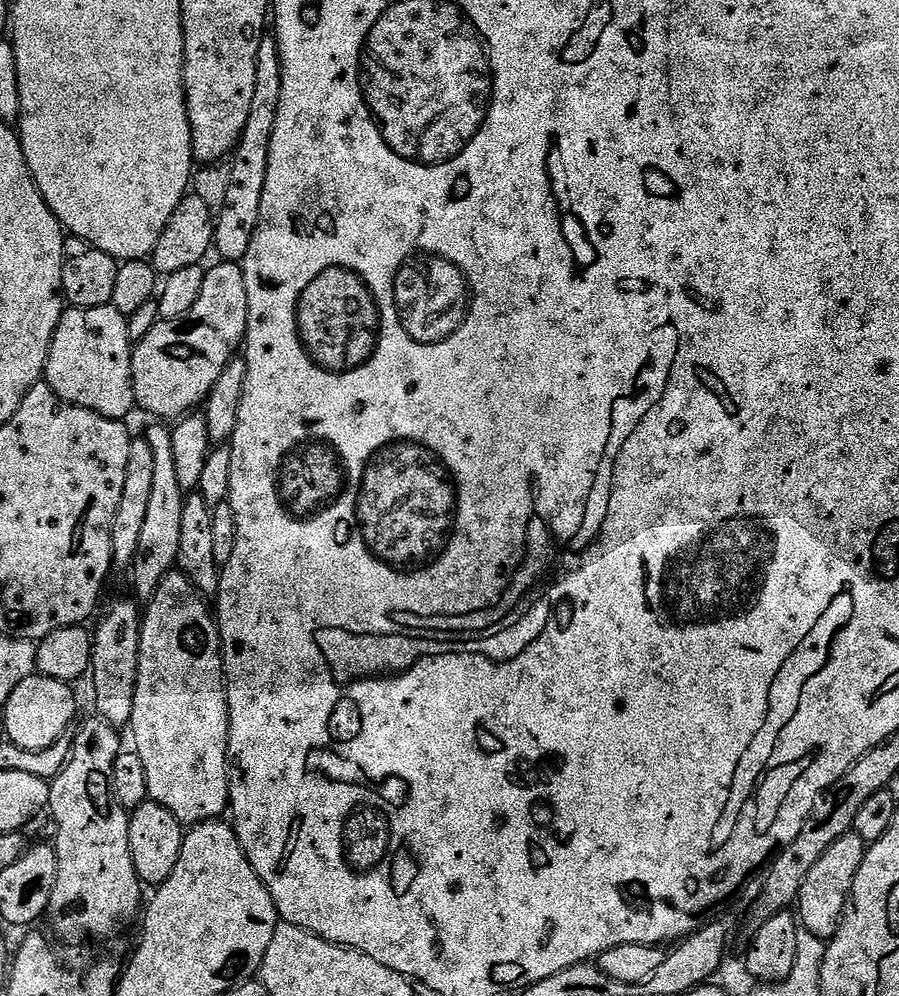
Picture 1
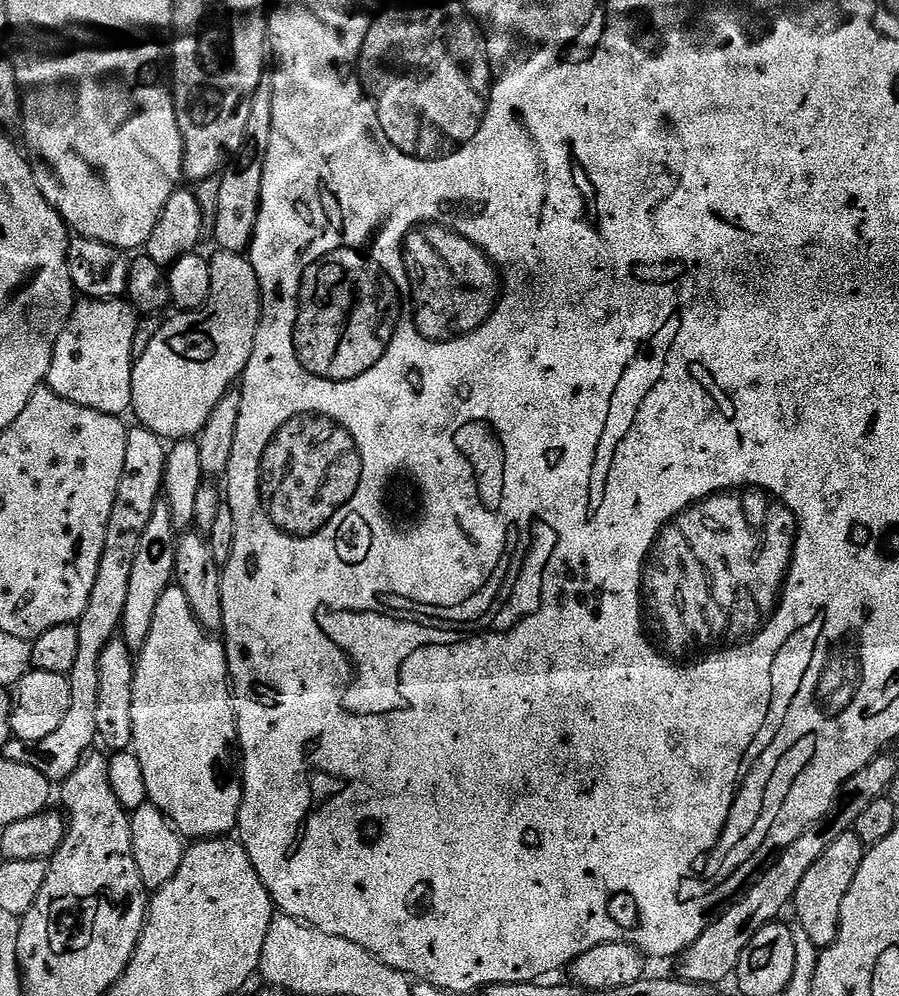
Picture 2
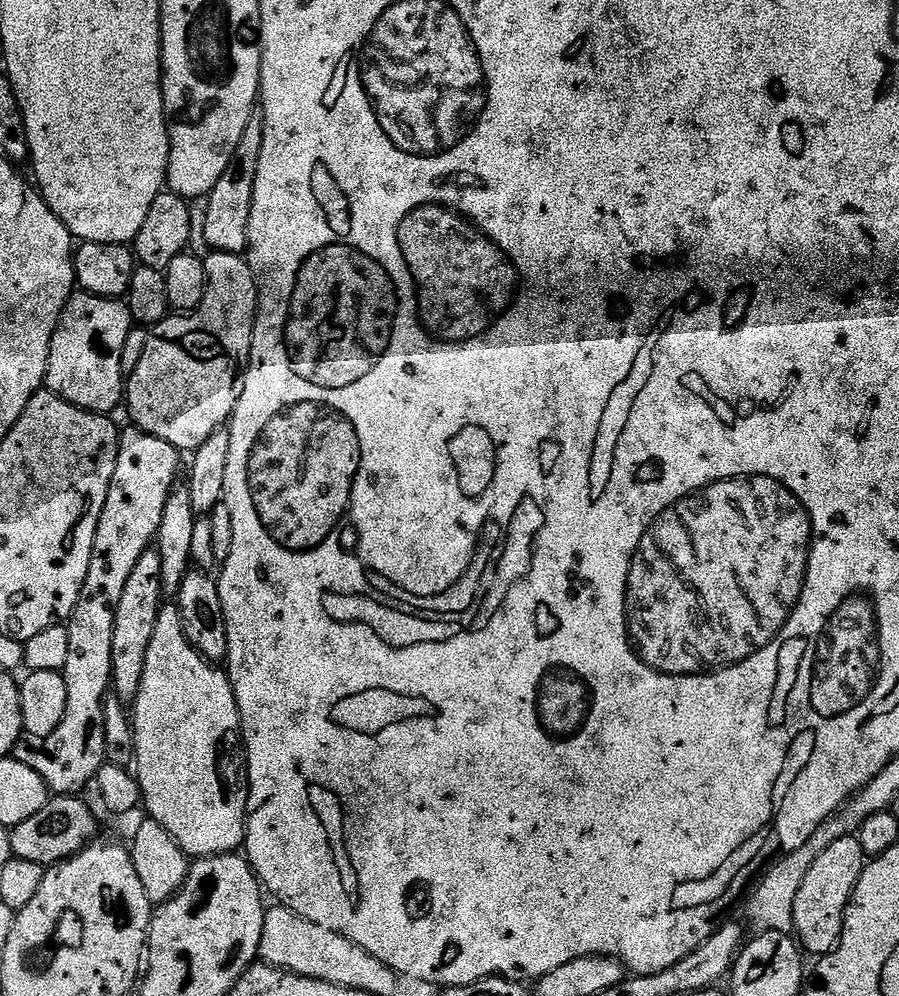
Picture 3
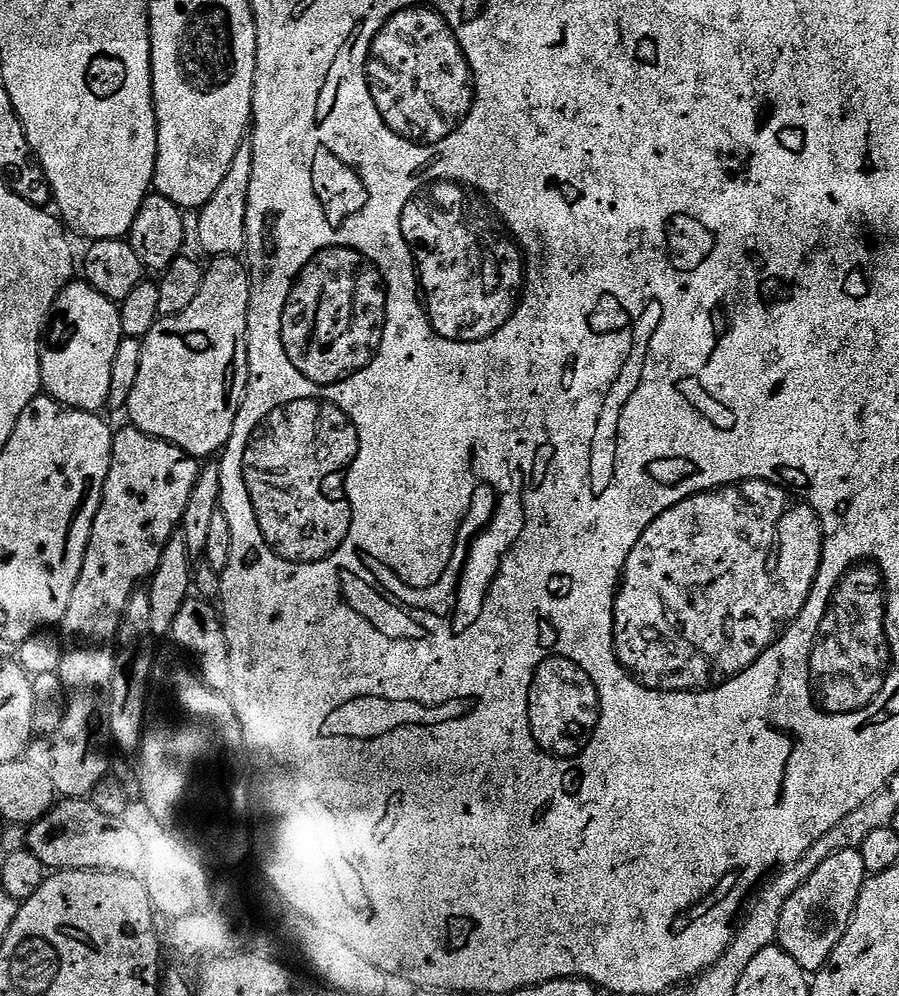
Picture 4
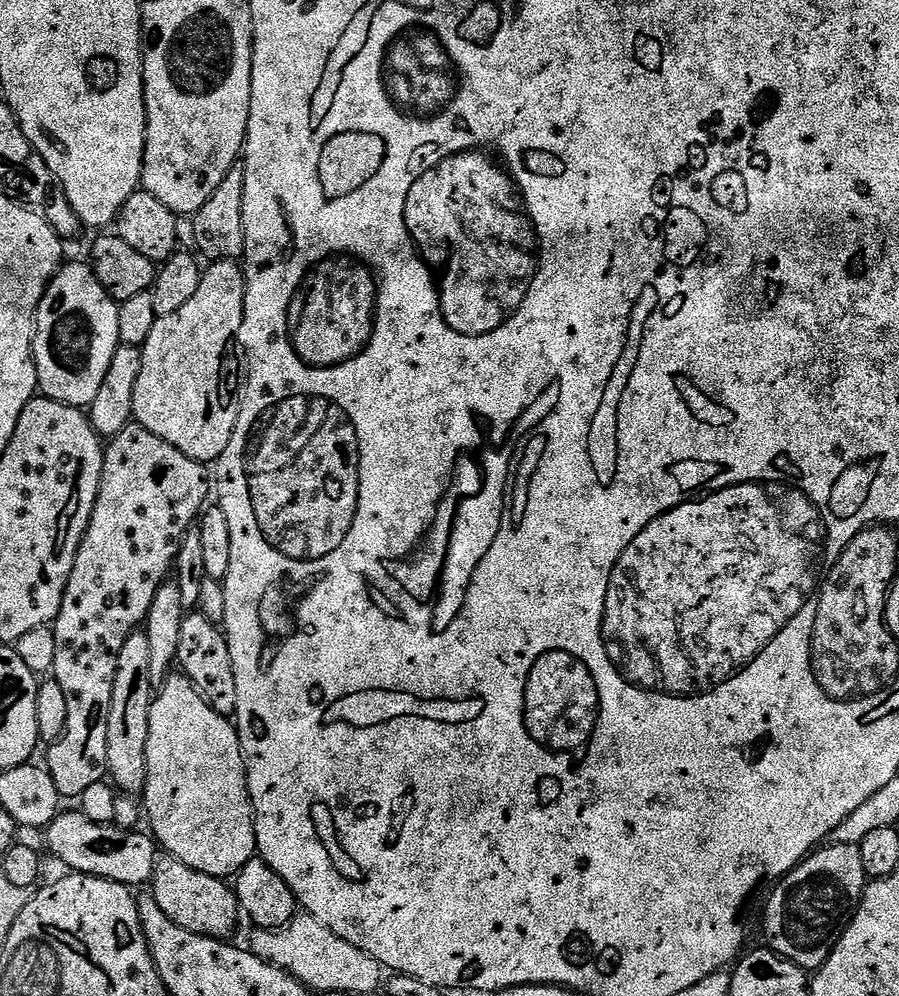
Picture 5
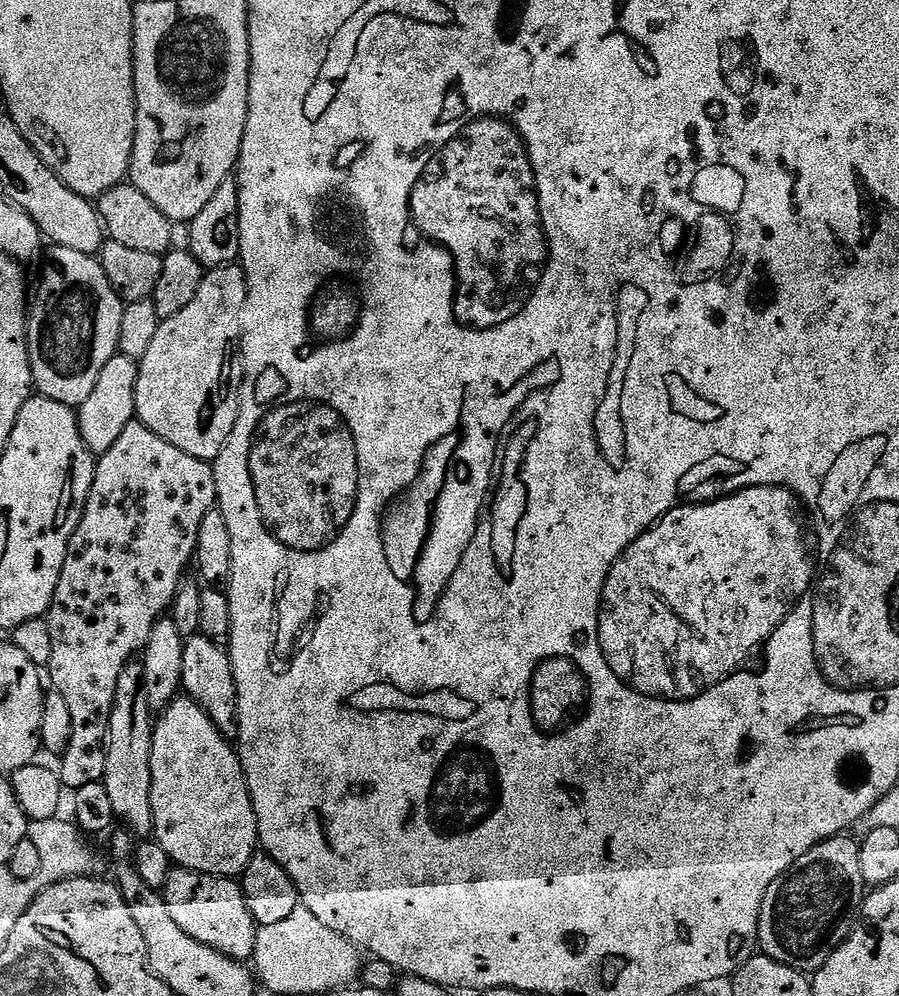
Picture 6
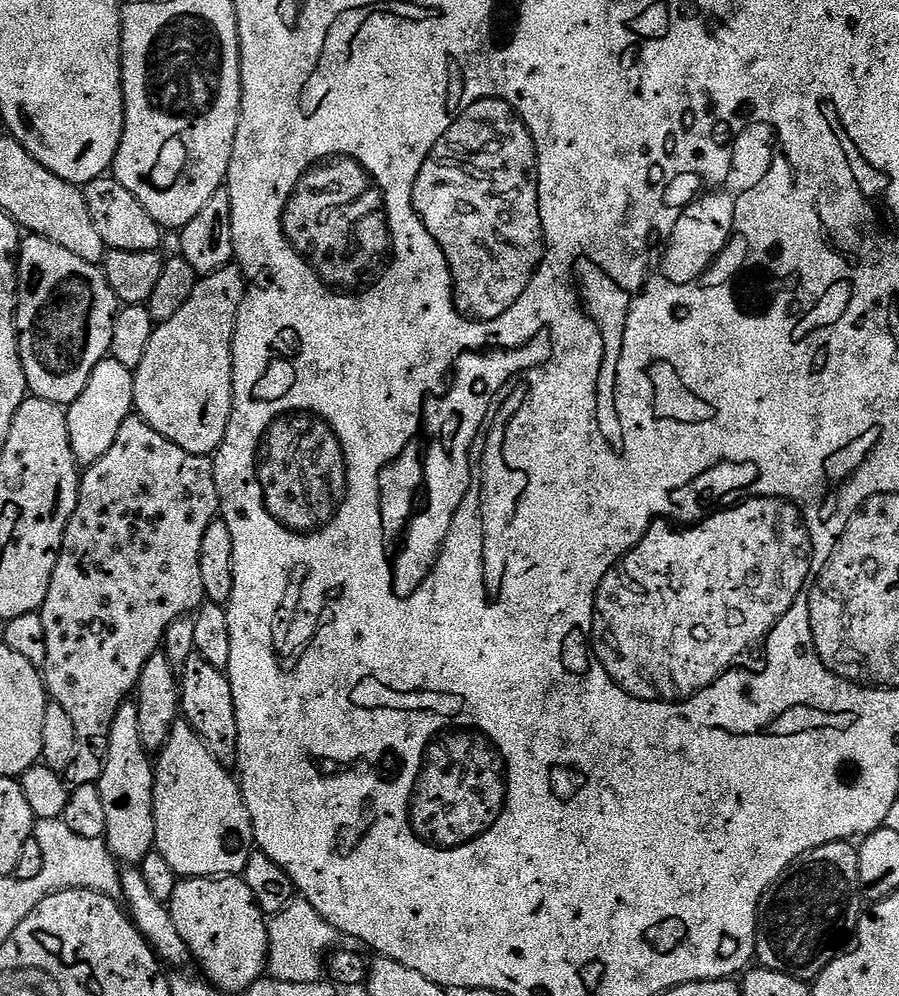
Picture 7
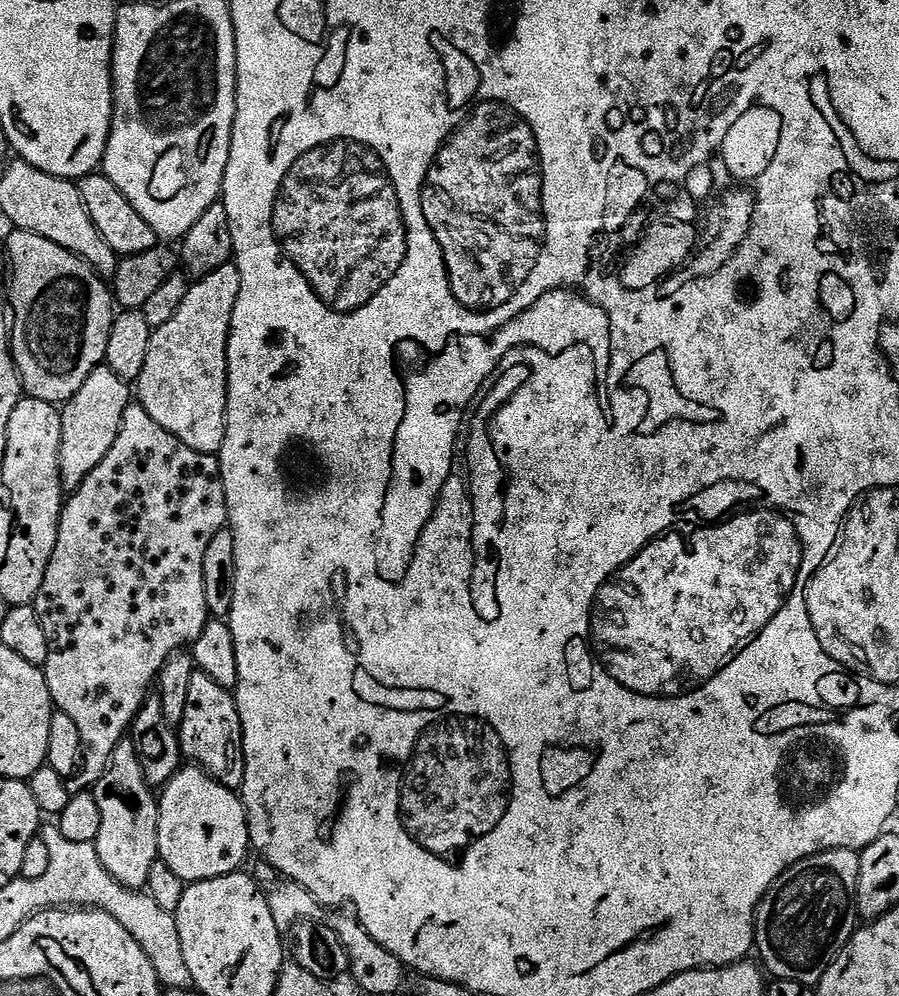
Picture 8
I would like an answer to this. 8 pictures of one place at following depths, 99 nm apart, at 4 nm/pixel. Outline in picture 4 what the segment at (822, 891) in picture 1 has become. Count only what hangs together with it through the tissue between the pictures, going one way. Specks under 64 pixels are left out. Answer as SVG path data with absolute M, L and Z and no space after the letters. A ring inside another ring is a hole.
M859 847L842 848L825 858L810 878L790 894L786 906L782 906L776 939L779 947L792 955L805 972L819 972L846 934L848 924L856 914L856 903L865 879L864 859Z

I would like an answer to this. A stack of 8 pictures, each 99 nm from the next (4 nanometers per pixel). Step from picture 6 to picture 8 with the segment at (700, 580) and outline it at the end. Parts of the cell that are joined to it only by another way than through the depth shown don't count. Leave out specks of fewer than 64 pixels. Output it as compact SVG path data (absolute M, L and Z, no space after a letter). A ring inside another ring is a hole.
M771 510L756 511L760 512L748 512L736 516L726 524L713 523L711 526L693 527L689 531L692 532L689 536L676 532L680 530L672 530L663 536L657 536L625 568L621 568L612 579L594 592L590 644L596 647L595 659L607 675L614 677L626 690L643 696L684 696L716 675L729 657L739 652L752 637L758 635L767 626L770 618L774 618L774 614L778 614L784 601L795 592L802 575L802 569L805 567L804 547L800 545L796 527L787 516Z

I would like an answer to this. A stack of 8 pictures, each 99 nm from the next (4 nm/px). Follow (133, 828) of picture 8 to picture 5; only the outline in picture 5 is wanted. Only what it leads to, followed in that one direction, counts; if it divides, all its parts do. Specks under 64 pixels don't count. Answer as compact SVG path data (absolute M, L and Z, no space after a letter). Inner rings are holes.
M143 630L132 632L118 654L118 670L112 683L110 726L106 730L108 776L121 793L143 793L148 781L146 742L150 734L150 710L154 699L154 685L150 678L150 642Z

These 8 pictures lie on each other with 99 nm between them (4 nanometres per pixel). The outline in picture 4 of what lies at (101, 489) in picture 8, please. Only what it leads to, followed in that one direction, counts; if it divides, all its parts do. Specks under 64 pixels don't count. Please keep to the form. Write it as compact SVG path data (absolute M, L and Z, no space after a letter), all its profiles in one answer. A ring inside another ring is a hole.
M125 426L121 432L117 431L113 435L110 474L104 483L100 509L94 518L90 542L78 582L74 586L74 594L70 598L70 606L58 625L59 635L64 642L62 666L58 675L64 691L70 694L68 709L62 718L62 726L58 726L54 734L33 739L26 753L26 759L37 770L44 771L50 777L50 782L54 782L54 790L61 797L91 797L94 786L98 786L98 782L109 775L108 748L113 747L110 694L116 665L116 636L120 633L120 623L133 592L154 574L162 558L162 550L166 550L170 538L181 527L186 514L186 502L190 502L190 494L194 494L194 482L198 482L201 467L197 457L188 455L177 444L148 436L137 428Z

